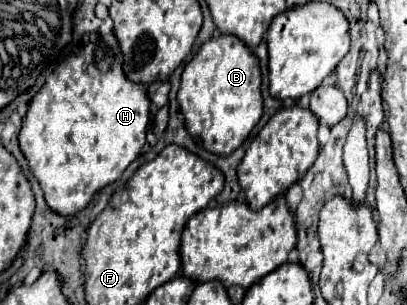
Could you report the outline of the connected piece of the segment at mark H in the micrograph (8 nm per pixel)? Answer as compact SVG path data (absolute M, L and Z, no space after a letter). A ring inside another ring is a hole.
M114 31L100 35L96 41L86 43L78 53L56 65L56 69L46 77L42 89L30 101L30 107L24 115L24 125L18 135L20 149L26 155L34 177L40 181L48 207L60 215L74 215L82 211L96 191L108 183L114 183L124 173L124 169L138 157L146 143L152 101L148 99L144 85L132 83L124 75L122 63L124 57ZM90 65L98 67L100 75L88 75Z

